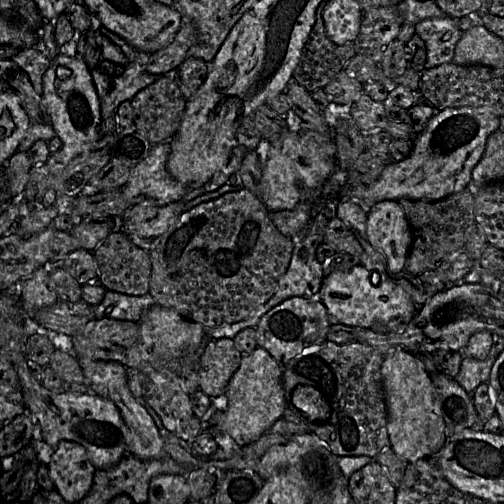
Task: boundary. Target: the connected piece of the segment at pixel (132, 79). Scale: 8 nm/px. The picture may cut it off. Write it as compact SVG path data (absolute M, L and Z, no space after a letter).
M129 62L120 76L107 76L98 68L89 69L100 102L102 120L111 115L124 101L130 101L140 90L159 76L149 73L145 66Z

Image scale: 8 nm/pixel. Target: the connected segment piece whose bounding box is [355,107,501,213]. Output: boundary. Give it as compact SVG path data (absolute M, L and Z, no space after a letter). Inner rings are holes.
M476 107L436 111L425 129L416 135L409 157L390 162L361 200L355 201L368 213L376 203L385 200L437 201L462 191L470 185L472 171L484 153L488 137L500 129L500 118Z

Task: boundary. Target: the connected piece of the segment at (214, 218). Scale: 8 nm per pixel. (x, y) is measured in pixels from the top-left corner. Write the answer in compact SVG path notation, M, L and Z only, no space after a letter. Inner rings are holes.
M243 188L202 202L183 212L158 238L153 239L149 293L156 303L175 310L205 328L216 328L247 319L275 293L286 272L294 244L281 234L270 219L270 211L250 190Z

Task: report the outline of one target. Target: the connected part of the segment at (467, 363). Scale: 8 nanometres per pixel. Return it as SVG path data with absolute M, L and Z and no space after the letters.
M494 343L489 357L479 361L473 357L464 357L459 373L454 379L469 393L472 394L476 388L485 382L489 382L491 370L499 354L494 350Z

